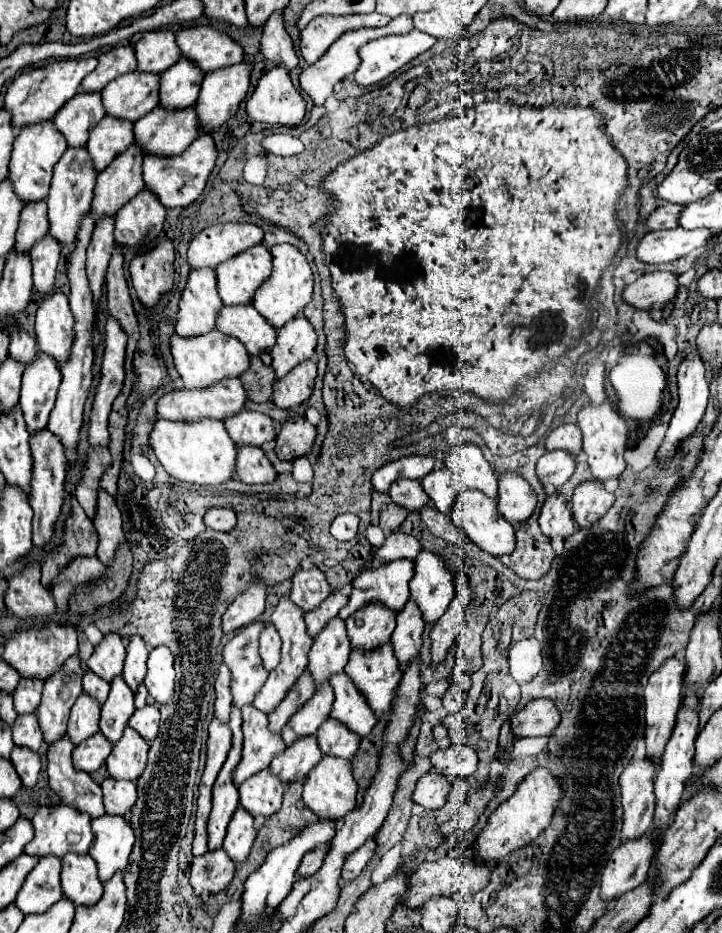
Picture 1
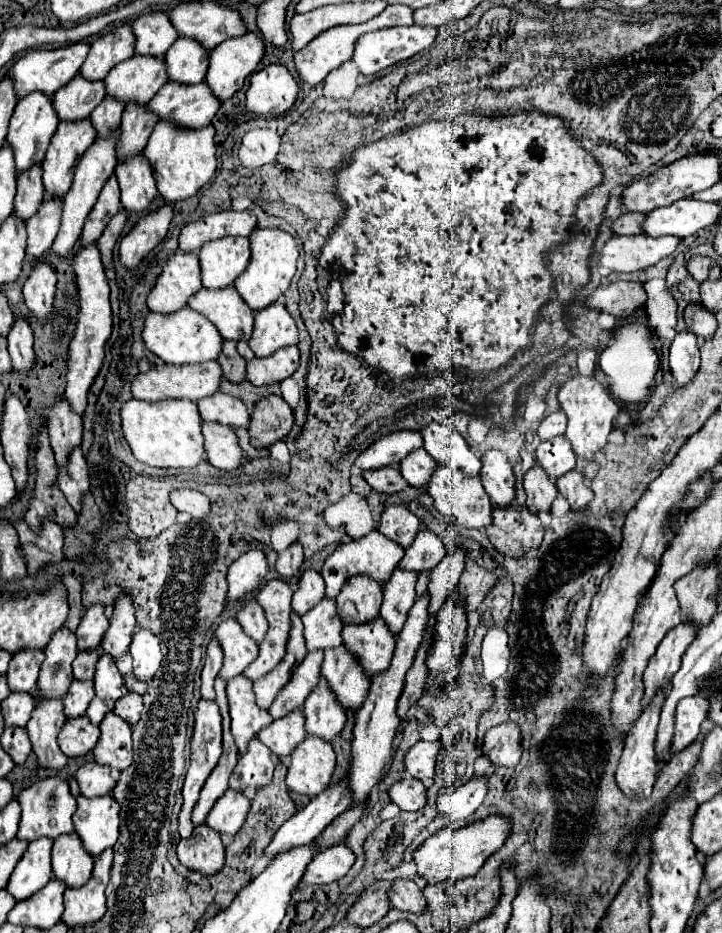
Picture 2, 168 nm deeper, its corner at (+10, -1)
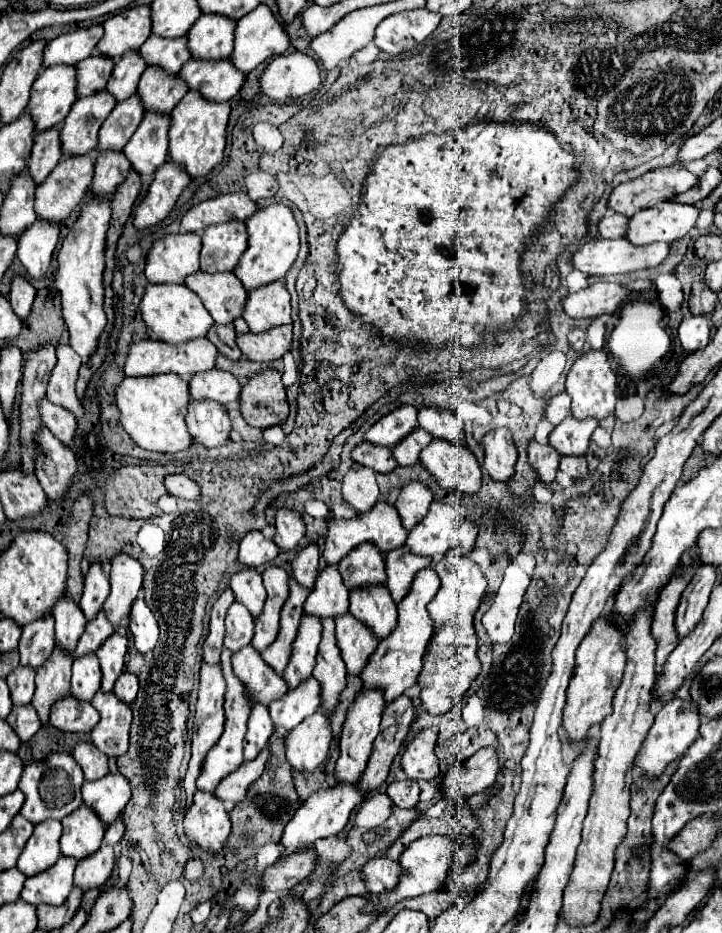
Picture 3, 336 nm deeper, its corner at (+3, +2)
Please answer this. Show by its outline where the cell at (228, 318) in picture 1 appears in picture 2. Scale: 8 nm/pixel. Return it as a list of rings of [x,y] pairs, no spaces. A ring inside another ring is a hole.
[[[234,286],[208,290],[200,288],[190,296],[188,306],[204,314],[226,340],[248,340],[254,326],[254,316],[250,306],[240,298]]]

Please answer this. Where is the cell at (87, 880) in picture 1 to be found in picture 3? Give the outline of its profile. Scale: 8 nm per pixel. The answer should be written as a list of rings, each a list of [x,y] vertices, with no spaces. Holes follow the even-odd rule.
[[[81,805],[61,823],[63,823],[63,835],[61,835],[63,857],[73,857],[81,861],[87,859],[87,855],[93,855],[93,851],[97,851],[97,847],[101,845],[105,827],[89,807]]]

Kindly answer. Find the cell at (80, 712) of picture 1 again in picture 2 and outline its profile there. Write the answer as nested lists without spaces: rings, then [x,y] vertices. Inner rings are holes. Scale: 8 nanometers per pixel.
[[[74,678],[68,688],[68,694],[64,696],[64,716],[66,718],[84,716],[92,698],[94,698],[94,682]]]

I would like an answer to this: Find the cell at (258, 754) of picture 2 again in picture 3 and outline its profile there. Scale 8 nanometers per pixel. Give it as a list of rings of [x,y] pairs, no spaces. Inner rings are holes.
[[[255,705],[249,715],[247,735],[245,735],[245,761],[255,759],[265,747],[269,747],[273,735],[273,723],[269,709],[265,705]]]

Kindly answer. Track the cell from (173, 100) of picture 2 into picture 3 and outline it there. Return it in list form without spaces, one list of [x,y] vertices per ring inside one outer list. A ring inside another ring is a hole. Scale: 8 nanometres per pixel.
[[[189,59],[179,71],[179,77],[189,89],[197,89],[203,99],[213,103],[231,101],[245,81],[245,75],[241,75],[229,59],[219,63]]]

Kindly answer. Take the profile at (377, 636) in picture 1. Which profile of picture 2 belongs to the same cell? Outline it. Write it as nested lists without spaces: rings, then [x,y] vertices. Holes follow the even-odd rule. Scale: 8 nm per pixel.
[[[364,574],[350,576],[344,582],[336,602],[338,602],[338,614],[340,614],[344,624],[370,622],[370,620],[380,616],[378,610],[380,610],[380,604],[382,604],[382,586],[378,582],[374,582],[372,578],[364,576]],[[346,602],[354,604],[354,608],[356,608],[354,616],[346,616],[342,612],[342,606]]]

